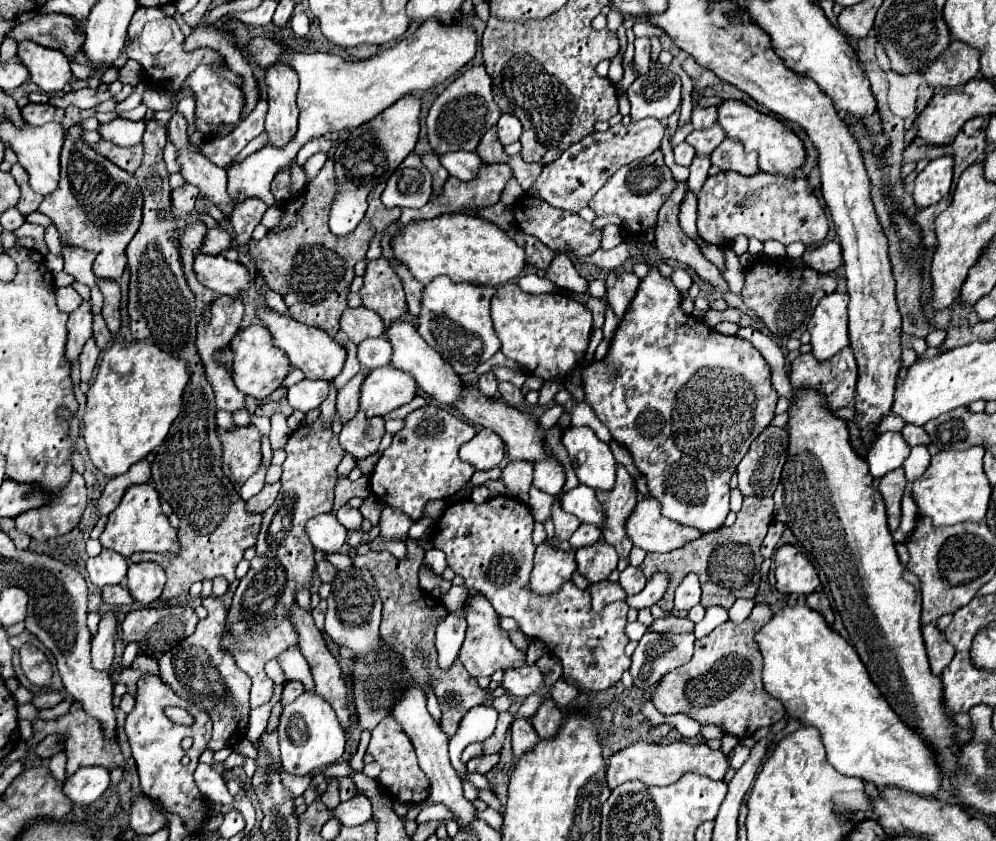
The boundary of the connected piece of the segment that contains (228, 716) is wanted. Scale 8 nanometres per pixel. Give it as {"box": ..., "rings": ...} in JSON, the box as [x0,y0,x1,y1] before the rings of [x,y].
{"box":[159,598,251,750],"rings":[[[203,598],[203,607],[209,616],[199,620],[197,630],[179,642],[173,650],[165,652],[159,662],[159,676],[167,682],[181,698],[193,702],[193,706],[209,712],[213,720],[213,736],[207,742],[207,750],[221,750],[233,744],[239,744],[245,738],[247,720],[249,720],[249,690],[251,678],[241,672],[235,660],[221,650],[221,630],[225,628],[225,606],[219,598]]]}

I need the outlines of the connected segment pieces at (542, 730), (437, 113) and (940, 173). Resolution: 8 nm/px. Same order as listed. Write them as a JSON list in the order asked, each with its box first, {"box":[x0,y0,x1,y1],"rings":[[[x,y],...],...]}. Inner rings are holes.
[{"box":[531,698,563,738],"rings":[[[545,698],[543,704],[539,706],[539,710],[531,718],[531,724],[533,724],[535,732],[539,734],[539,738],[553,736],[557,732],[561,716],[563,716],[563,710],[557,708],[553,698]]]},{"box":[427,66,501,154],"rings":[[[485,66],[467,68],[457,80],[453,80],[445,92],[433,102],[427,116],[427,134],[429,144],[437,154],[447,154],[455,150],[475,152],[481,136],[499,120],[501,112],[493,100],[491,78],[485,72]]]},{"box":[913,158,953,208],"rings":[[[937,158],[927,164],[925,170],[921,170],[915,178],[915,190],[913,200],[917,208],[927,208],[937,204],[941,198],[949,194],[953,178],[953,158]]]}]

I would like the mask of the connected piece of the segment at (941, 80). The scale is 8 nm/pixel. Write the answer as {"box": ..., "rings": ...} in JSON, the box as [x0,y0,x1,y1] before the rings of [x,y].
{"box":[925,42,979,92],"rings":[[[951,42],[949,48],[925,70],[925,80],[931,90],[939,92],[943,88],[963,86],[977,74],[979,74],[977,50],[965,46],[963,42]]]}

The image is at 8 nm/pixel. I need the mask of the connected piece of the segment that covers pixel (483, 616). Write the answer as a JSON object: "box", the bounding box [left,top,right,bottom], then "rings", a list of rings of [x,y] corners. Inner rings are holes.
{"box":[459,596,527,678],"rings":[[[477,596],[471,600],[471,606],[467,610],[467,636],[465,636],[465,642],[461,646],[461,652],[459,652],[459,658],[465,666],[465,670],[479,678],[479,676],[491,676],[497,668],[519,668],[519,666],[525,666],[527,660],[525,660],[525,652],[515,648],[513,642],[509,640],[507,632],[501,630],[499,622],[497,622],[497,612],[493,610],[493,606],[489,604],[489,600],[485,596]]]}

